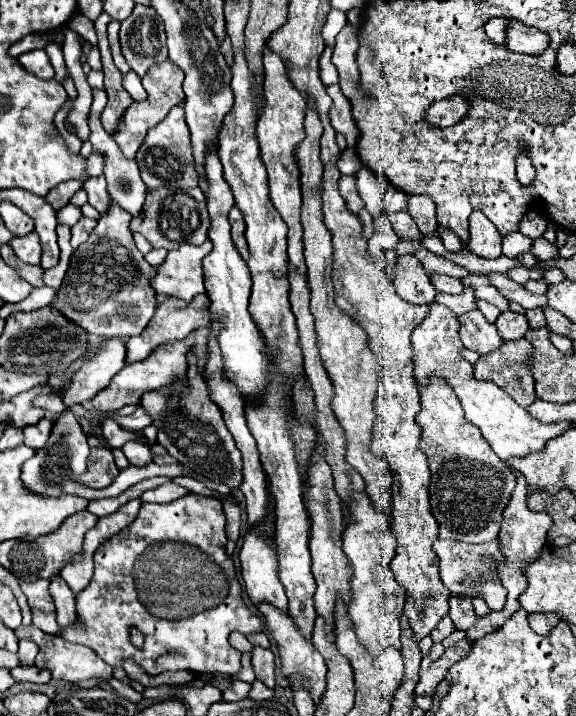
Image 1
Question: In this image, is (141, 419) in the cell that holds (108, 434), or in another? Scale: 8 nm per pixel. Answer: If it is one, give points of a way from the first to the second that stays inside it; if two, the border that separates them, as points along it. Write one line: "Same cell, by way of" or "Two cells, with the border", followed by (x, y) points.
Two cells, with the border (112, 416), (115, 419), (115, 422), (119, 424), (119, 426), (122, 426), (127, 430), (142, 432)

